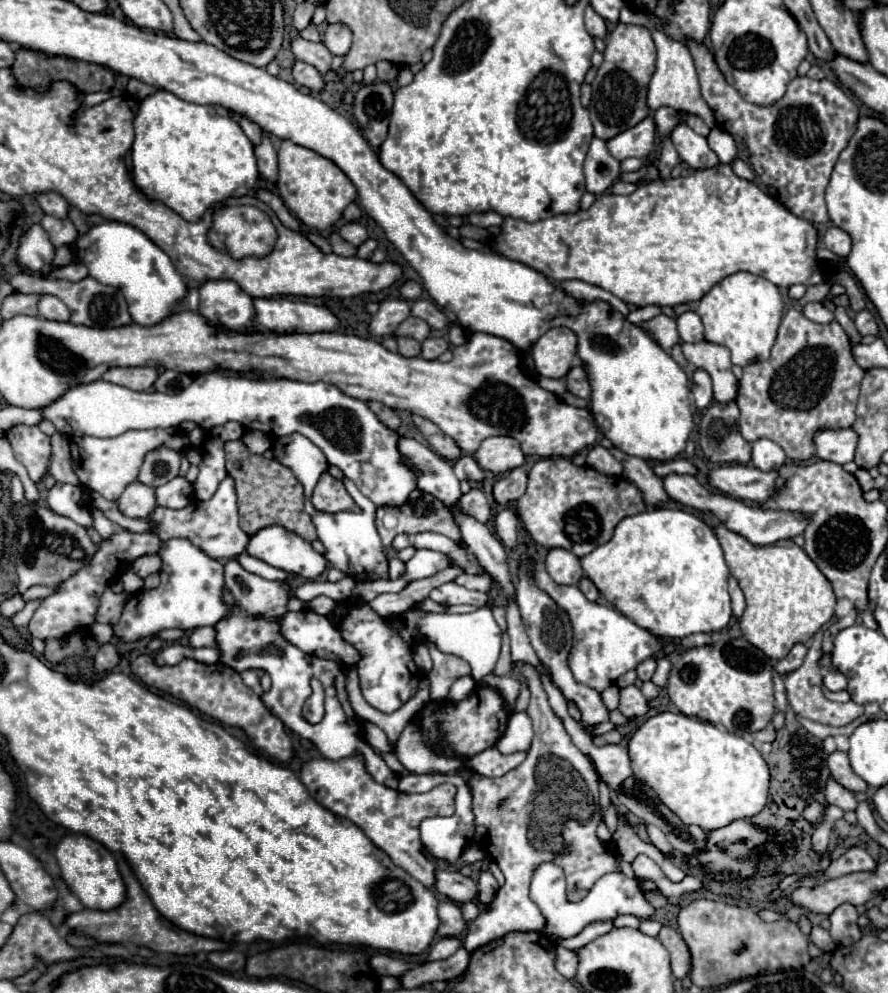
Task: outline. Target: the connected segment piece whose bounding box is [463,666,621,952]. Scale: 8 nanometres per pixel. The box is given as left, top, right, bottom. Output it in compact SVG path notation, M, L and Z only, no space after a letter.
M521 666L519 670L523 684L531 692L531 702L527 708L527 714L533 722L533 744L527 752L527 760L517 766L515 770L507 772L501 778L487 778L481 774L473 774L469 778L469 786L473 786L473 816L475 816L475 842L483 850L489 852L489 856L499 864L505 884L497 890L497 898L491 904L489 910L483 910L467 928L465 936L465 950L473 952L479 946L485 946L497 938L503 938L511 932L539 932L545 926L545 918L541 910L531 902L529 898L529 882L533 876L533 870L543 862L553 862L563 868L567 878L567 888L577 888L577 900L585 898L585 894L593 888L593 884L609 872L619 872L617 856L611 848L607 848L595 834L597 824L601 822L601 804L599 804L599 776L593 770L591 762L587 760L577 746L573 746L561 718L557 718L547 702L545 690L541 690L541 676L533 666Z

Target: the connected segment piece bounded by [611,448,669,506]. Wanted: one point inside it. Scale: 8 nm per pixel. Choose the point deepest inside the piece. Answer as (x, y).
(637, 471)

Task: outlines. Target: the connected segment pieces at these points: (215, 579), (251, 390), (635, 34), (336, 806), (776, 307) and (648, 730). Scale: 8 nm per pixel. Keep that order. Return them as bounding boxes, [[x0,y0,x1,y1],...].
[[113,538,233,642],[43,372,417,506],[589,22,655,140],[299,756,455,888],[695,272,785,368],[629,712,769,830]]

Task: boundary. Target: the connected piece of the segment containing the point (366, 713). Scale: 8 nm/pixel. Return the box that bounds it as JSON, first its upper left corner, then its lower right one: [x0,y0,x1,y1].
[355,678,429,748]

